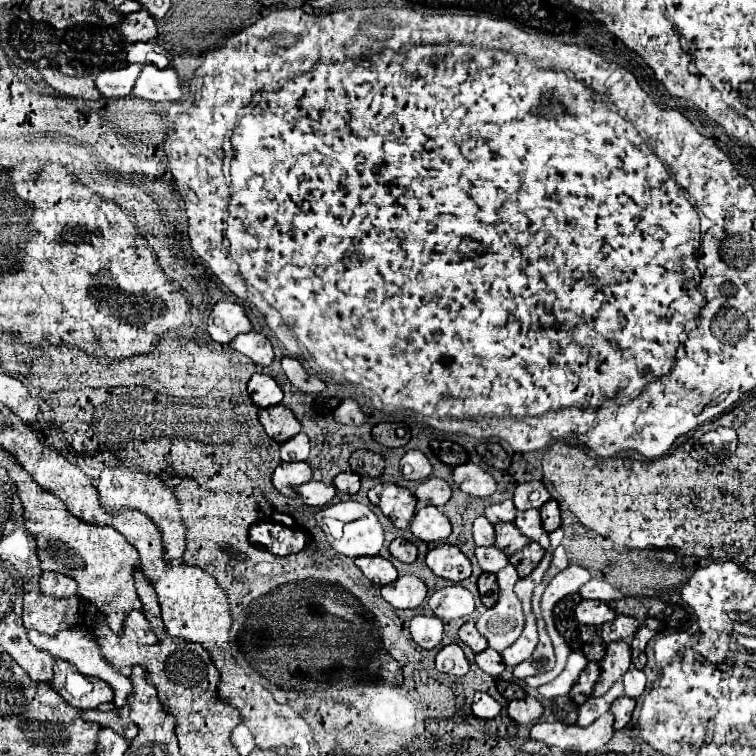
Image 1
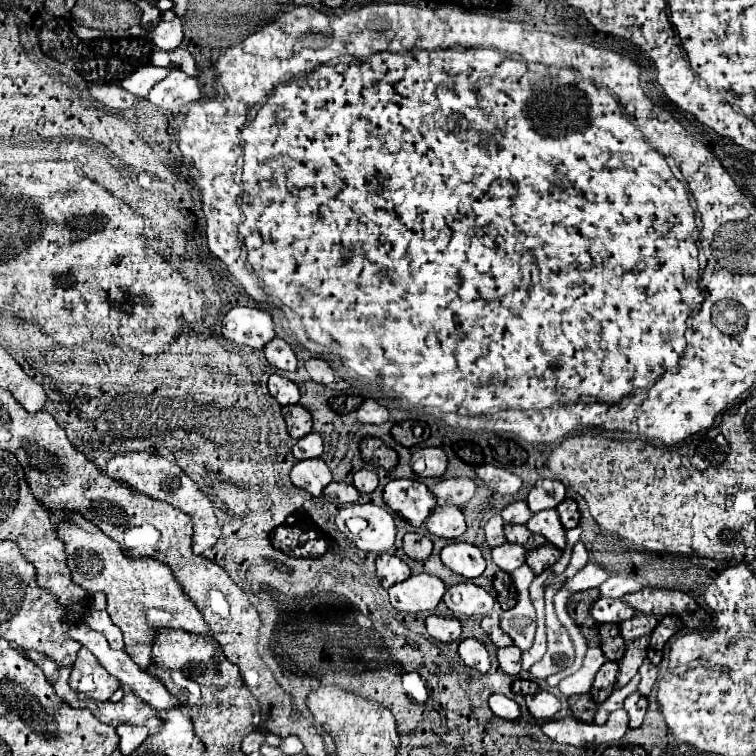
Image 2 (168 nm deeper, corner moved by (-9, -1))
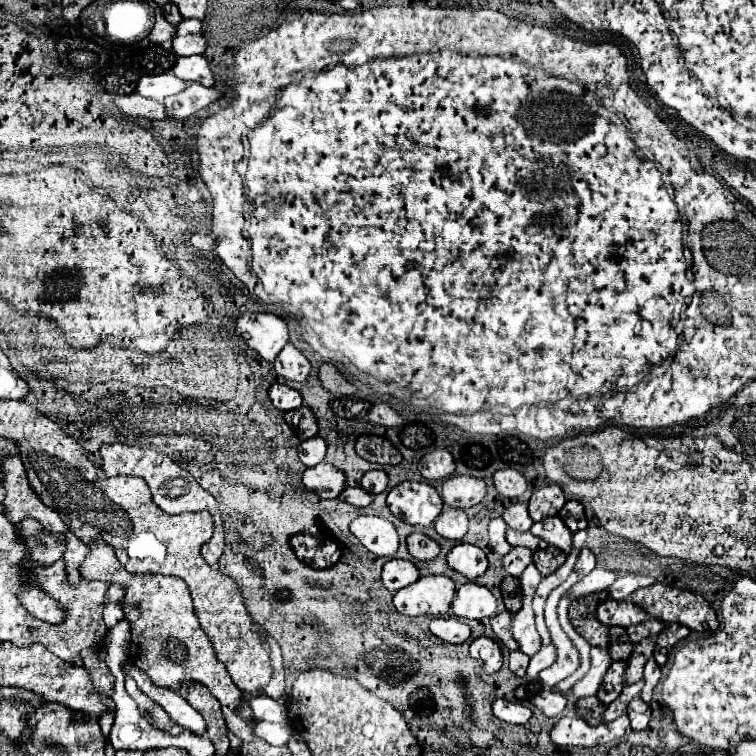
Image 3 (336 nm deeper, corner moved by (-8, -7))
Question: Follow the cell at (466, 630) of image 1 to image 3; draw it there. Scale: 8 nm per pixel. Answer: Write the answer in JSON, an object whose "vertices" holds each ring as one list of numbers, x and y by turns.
{"vertices":[[502,611,498,613,496,617,492,617,490,625,492,625,492,631,498,635,498,639,512,651,512,649,518,649,518,641,514,639,512,631,510,631,510,623,512,623,512,613,510,611]]}

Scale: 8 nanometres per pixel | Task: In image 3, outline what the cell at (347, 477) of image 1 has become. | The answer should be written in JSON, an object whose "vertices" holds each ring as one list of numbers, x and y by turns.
{"vertices":[[374,469,374,471,364,473,364,477,362,477,362,487,364,487,370,495,382,493,382,491,388,487,388,475,386,475,386,471]]}

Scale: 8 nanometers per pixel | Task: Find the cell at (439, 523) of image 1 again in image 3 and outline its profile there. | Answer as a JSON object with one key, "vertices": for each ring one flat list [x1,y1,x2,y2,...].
{"vertices":[[446,509,436,519,436,531,446,539,462,539,468,529,468,517,462,509]]}

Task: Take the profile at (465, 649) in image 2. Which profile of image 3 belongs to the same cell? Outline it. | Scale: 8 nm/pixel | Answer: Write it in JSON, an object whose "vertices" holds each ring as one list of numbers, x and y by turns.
{"vertices":[[478,637,478,639,474,639,470,643,470,655,472,655,472,659,482,661,482,665,484,665,484,669,488,673,500,671,500,667,502,667,502,649,490,637]]}

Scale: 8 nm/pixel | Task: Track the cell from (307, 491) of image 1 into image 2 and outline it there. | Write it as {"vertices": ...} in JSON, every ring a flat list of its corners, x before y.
{"vertices":[[331,483,327,485,327,489,323,489,323,497,329,501,329,503,335,503,335,505,347,505,347,503,355,503,359,499,359,491,349,485,349,483]]}

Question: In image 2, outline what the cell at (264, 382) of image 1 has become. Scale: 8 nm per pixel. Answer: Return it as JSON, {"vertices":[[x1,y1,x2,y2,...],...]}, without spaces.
{"vertices":[[275,373,269,377,269,393,279,401,279,405,299,403,299,387,283,375]]}

